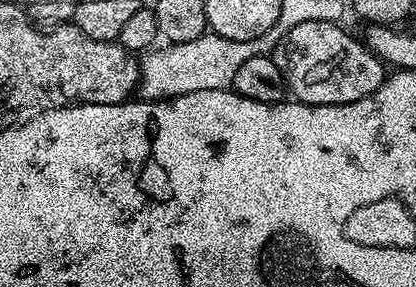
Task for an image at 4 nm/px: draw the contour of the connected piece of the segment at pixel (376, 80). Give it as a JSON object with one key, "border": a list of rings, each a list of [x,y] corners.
{"border":[[[306,21],[302,25],[296,25],[277,46],[274,52],[275,61],[282,69],[285,81],[288,82],[289,92],[299,102],[310,103],[313,107],[353,103],[362,97],[373,95],[384,83],[385,64],[381,63],[380,58],[373,55],[359,38],[351,39],[342,28],[340,23]]]}

